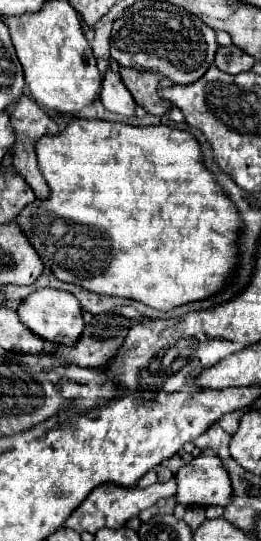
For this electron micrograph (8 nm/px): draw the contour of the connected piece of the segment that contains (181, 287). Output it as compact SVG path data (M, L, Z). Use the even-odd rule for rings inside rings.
M75 119L63 133L39 139L37 159L51 187L51 199L27 205L17 217L17 225L59 281L99 295L135 299L157 311L205 301L233 281L239 265L239 233L245 223L235 203L205 167L201 145L191 133L169 125L131 127Z

